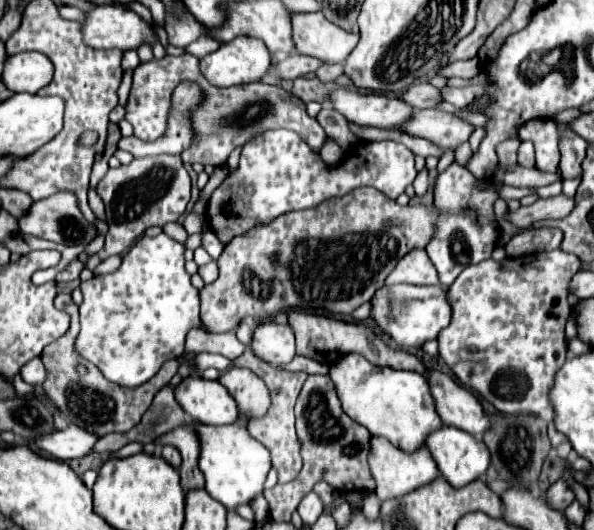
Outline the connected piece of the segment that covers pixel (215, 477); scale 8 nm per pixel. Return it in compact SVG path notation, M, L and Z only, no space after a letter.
M194 424L194 428L202 442L200 470L206 476L208 494L232 512L236 512L240 504L252 504L252 500L256 500L264 492L264 482L272 468L268 448L264 448L262 442L254 440L248 434L248 430L240 424L230 426Z

